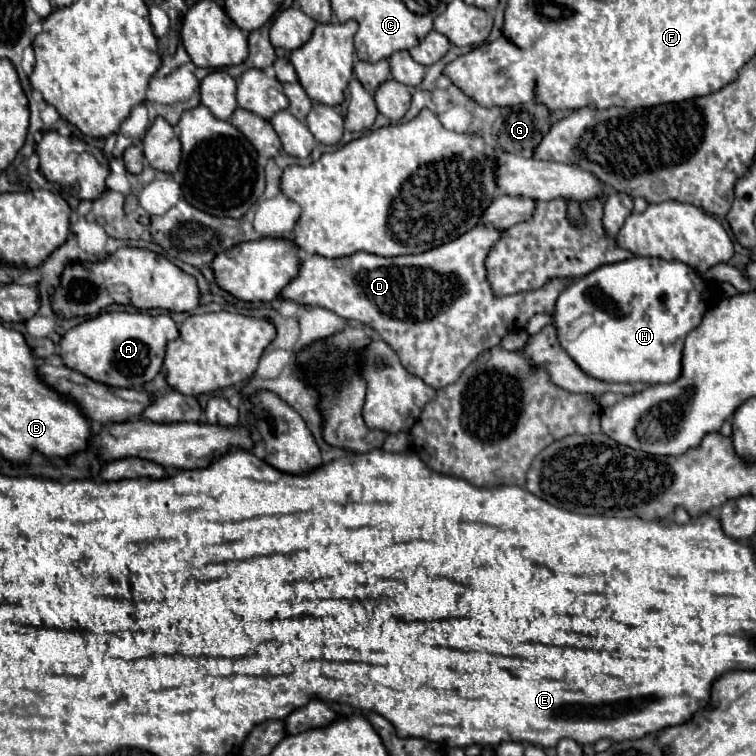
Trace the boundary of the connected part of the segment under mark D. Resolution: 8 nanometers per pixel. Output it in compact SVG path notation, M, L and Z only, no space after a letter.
M480 224L460 238L422 254L394 258L356 252L332 260L314 254L300 262L298 274L280 296L296 304L320 306L346 320L372 326L396 350L408 372L420 376L434 388L442 388L444 384L456 382L482 350L494 348L504 334L518 330L520 318L524 328L530 316L538 312L552 314L560 290L570 282L550 280L536 292L494 298L486 282L484 256L500 234Z

